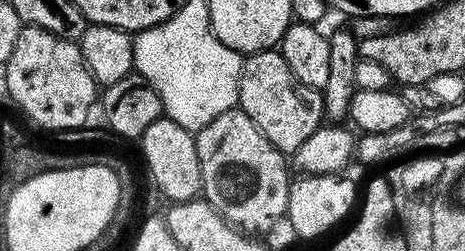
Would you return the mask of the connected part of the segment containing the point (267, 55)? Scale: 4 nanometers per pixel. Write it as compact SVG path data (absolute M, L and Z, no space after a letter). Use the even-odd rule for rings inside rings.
M277 50L250 52L242 59L237 102L261 133L286 154L297 152L323 124L322 93L298 84Z

